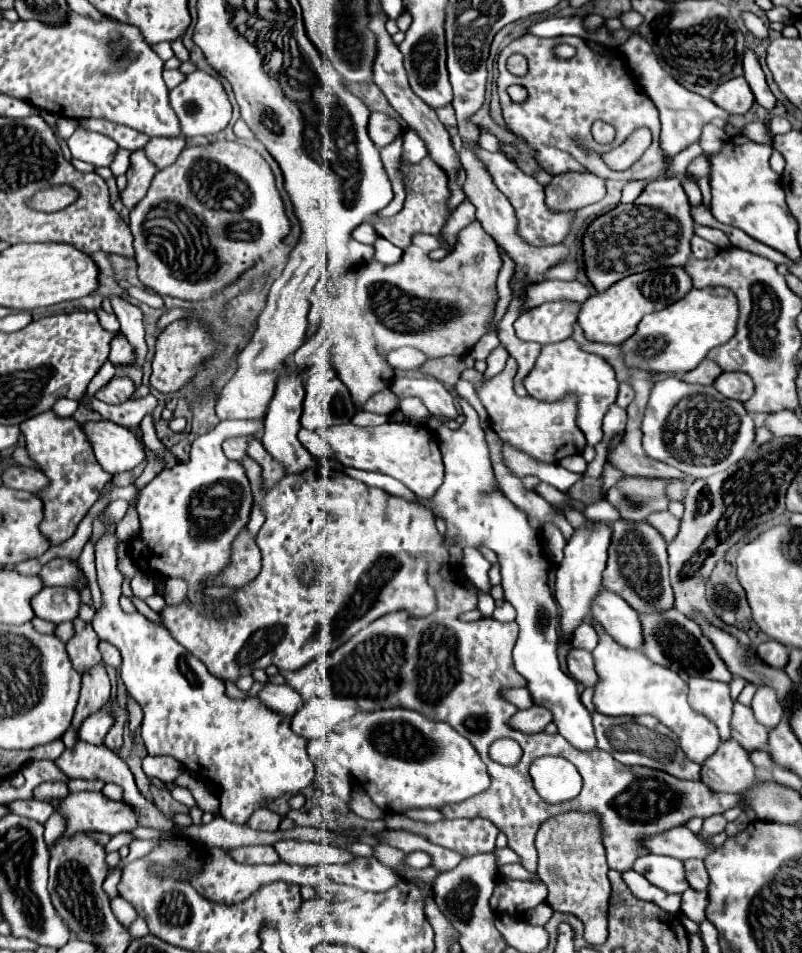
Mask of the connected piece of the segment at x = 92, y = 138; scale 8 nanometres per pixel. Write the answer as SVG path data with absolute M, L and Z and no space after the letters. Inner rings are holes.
M76 128L76 132L66 140L66 144L72 152L72 158L94 166L110 166L118 150L118 144L112 138L84 128Z

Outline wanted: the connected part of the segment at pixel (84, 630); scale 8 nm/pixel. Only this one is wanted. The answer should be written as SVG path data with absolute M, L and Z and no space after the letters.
M80 618L74 620L74 638L66 644L68 656L74 664L74 668L84 674L86 670L98 666L102 662L102 656L98 652L98 636L92 630L92 626L84 624Z

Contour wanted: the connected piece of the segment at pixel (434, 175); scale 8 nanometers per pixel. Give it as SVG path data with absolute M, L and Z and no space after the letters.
M426 156L418 164L408 164L406 160L400 158L400 172L402 172L404 188L406 188L404 208L390 218L382 218L378 214L374 214L370 218L370 224L376 228L376 232L382 238L390 240L392 244L396 244L398 248L404 250L410 246L412 236L416 232L426 232L426 234L434 234L434 236L440 234L440 230L444 228L444 224L448 222L448 216L450 216L450 210L448 210L450 186L448 186L446 172L440 166L436 166L436 162L430 156Z

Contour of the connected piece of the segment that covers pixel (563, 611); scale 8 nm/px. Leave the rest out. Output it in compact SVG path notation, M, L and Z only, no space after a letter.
M588 522L586 528L576 530L574 536L566 542L564 560L556 572L556 600L560 606L560 624L562 624L562 634L566 644L572 642L574 630L592 616L590 606L596 594L602 590L602 572L606 568L606 558L608 558L606 550L610 538L612 538L610 526Z

